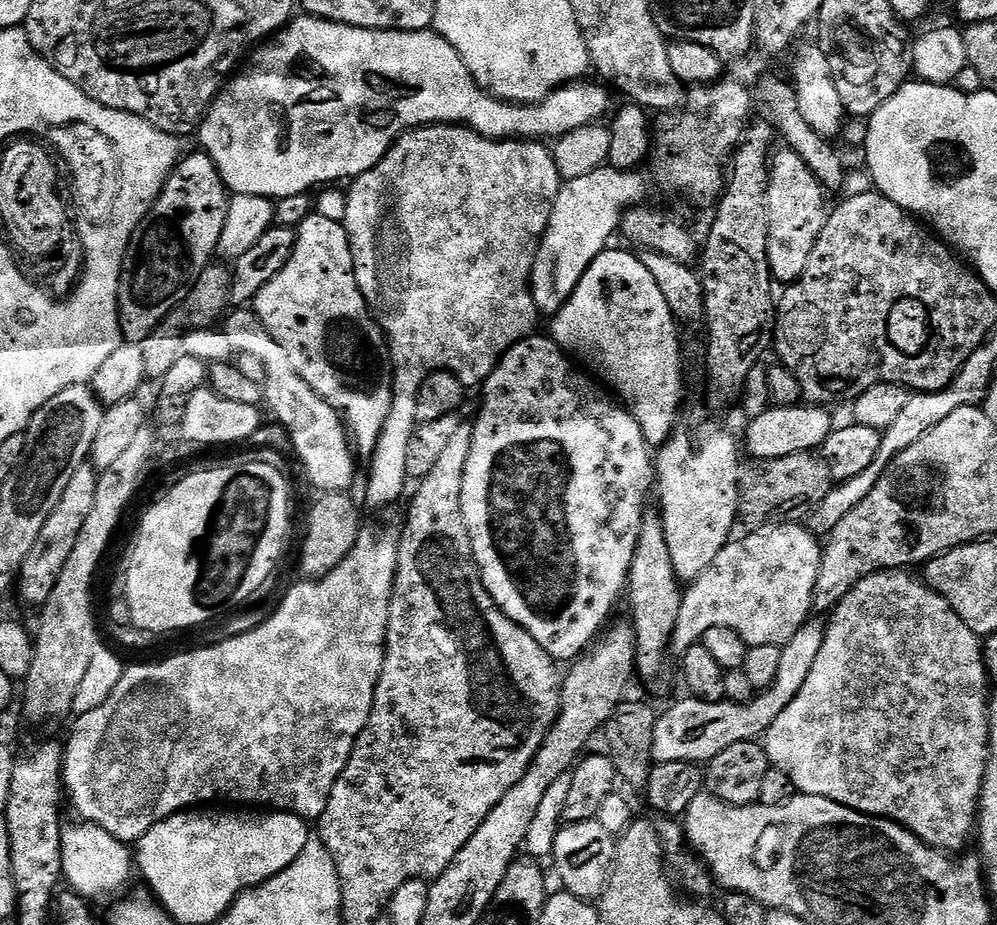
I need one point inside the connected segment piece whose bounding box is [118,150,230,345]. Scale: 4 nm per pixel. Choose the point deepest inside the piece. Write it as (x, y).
(178, 238)

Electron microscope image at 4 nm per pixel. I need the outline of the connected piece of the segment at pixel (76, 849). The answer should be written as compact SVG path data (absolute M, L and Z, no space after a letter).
M87 822L65 823L60 830L62 842L62 870L60 875L63 883L71 891L77 892L89 902L104 900L112 896L128 879L134 876L134 852L114 834L102 830L102 826Z

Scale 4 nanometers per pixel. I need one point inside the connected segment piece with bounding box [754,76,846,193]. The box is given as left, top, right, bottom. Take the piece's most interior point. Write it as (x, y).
(778, 100)

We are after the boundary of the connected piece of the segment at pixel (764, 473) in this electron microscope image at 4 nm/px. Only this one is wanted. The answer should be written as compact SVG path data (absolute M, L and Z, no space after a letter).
M816 452L790 454L786 458L765 460L752 467L756 468L750 469L749 472L747 469L740 477L740 511L738 520L741 525L745 524L745 529L748 530L766 528L769 524L779 520L788 522L793 517L807 518L816 511L817 506L822 502L822 498L826 498L826 494L830 494L830 490L834 487L827 460L824 459L823 455Z

